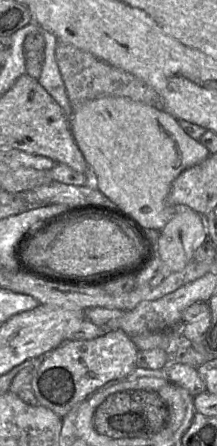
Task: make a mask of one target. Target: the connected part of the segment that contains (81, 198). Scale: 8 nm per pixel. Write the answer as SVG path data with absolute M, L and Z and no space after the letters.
M57 181L17 192L27 202L28 209L43 207L48 204L65 204L66 208L85 204L101 205L109 208L120 208L103 194L93 181L86 185L69 185Z

